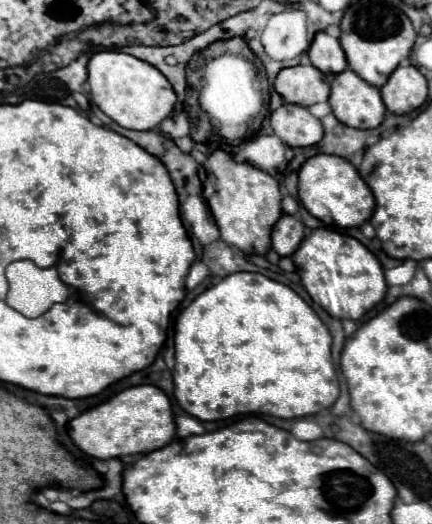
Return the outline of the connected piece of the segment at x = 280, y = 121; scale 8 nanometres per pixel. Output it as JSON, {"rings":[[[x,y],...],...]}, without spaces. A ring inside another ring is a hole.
{"rings":[[[283,104],[271,114],[271,128],[291,148],[315,146],[323,140],[321,122],[303,106]]]}

